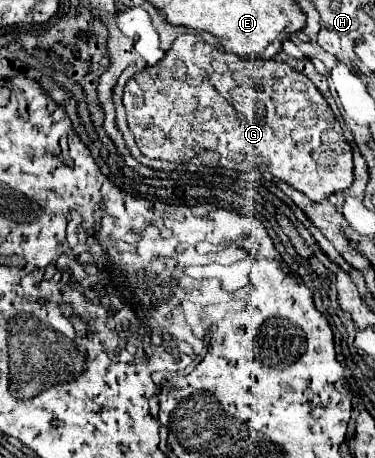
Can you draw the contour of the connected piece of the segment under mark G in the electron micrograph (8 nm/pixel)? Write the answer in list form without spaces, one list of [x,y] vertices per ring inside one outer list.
[[[180,34],[172,48],[166,52],[164,60],[160,60],[156,66],[148,66],[142,72],[134,74],[128,84],[124,86],[124,94],[122,94],[122,102],[126,108],[126,120],[130,126],[130,132],[134,136],[136,146],[140,148],[140,152],[148,158],[156,158],[156,160],[168,160],[174,164],[196,164],[196,166],[218,166],[218,168],[230,168],[230,170],[238,170],[238,172],[268,172],[274,178],[290,184],[292,188],[296,188],[298,192],[306,194],[310,200],[320,202],[336,192],[344,192],[350,188],[352,184],[352,150],[350,144],[344,140],[340,122],[334,118],[326,98],[318,92],[318,88],[300,72],[296,72],[294,68],[290,68],[286,62],[278,62],[278,60],[254,60],[254,58],[240,58],[234,54],[228,54],[224,50],[218,50],[210,44],[206,44],[198,34]]]

